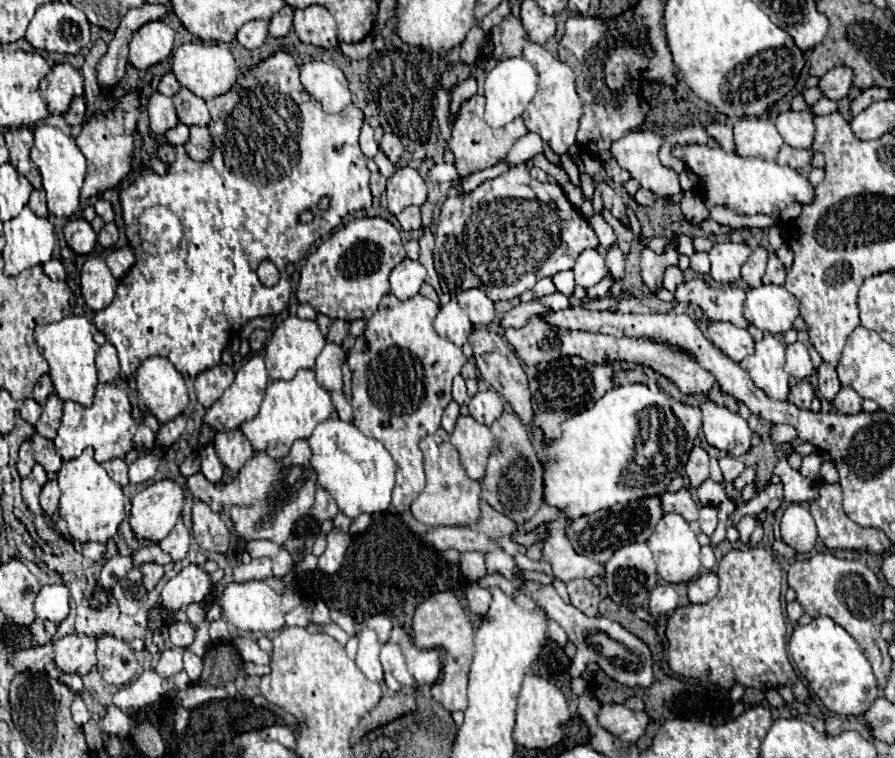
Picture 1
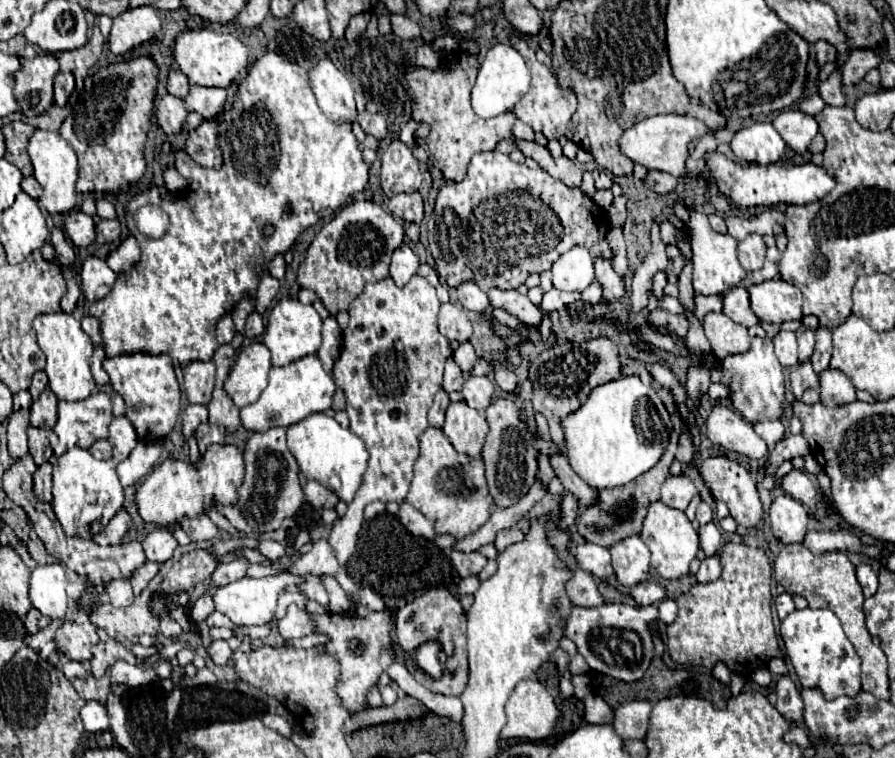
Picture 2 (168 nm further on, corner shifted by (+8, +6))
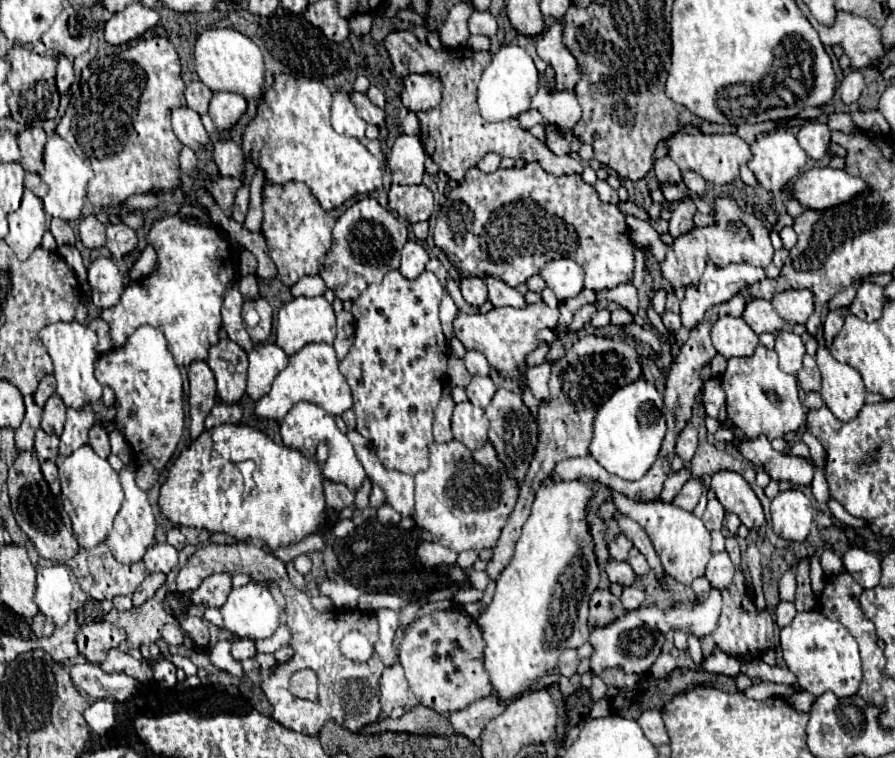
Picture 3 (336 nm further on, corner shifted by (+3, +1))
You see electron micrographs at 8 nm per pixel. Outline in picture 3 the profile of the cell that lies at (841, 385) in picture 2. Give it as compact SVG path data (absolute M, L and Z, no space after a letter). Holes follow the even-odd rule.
M821 336L819 340L819 350L817 350L817 366L823 376L823 388L821 396L827 404L827 408L843 422L849 422L857 416L857 412L865 404L865 386L859 376L859 372L847 364L837 362L829 350L825 348L825 342Z

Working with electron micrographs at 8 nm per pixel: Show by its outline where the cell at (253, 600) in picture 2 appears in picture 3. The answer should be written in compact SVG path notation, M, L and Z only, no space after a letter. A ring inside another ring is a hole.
M257 582L233 588L221 614L225 628L239 638L263 640L279 626L279 606L269 588Z

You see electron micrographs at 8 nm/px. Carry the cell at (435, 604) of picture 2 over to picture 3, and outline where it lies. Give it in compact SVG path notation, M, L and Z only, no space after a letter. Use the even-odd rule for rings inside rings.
M437 610L421 616L407 628L399 644L399 660L409 690L421 698L423 706L439 714L463 710L471 702L489 696L491 686L483 670L483 646L477 622L463 610Z

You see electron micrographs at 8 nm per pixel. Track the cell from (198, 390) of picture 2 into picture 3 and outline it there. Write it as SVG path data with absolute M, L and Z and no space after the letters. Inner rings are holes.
M193 362L189 368L189 406L191 406L191 440L201 436L203 422L209 416L213 404L217 402L217 388L215 376L205 362Z

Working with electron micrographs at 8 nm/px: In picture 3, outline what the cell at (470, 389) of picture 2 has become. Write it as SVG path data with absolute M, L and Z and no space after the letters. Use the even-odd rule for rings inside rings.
M471 376L471 382L467 386L467 396L473 406L487 408L487 404L495 396L495 392L497 392L497 386L493 384L493 380L489 376Z

